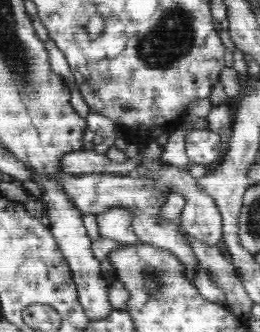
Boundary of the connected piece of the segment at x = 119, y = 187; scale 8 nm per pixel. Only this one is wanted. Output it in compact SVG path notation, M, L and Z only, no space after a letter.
M62 173L58 177L58 182L62 183L62 190L66 190L70 201L83 214L103 213L108 209L124 207L134 213L132 225L135 234L140 242L158 246L171 251L175 257L184 265L197 268L198 259L194 256L192 245L189 245L188 237L183 227L181 227L180 216L176 218L161 217L162 208L165 207L164 195L167 191L159 189L153 178L140 178L140 176L128 177L128 175L100 175L100 173L90 173L83 175L71 175Z

